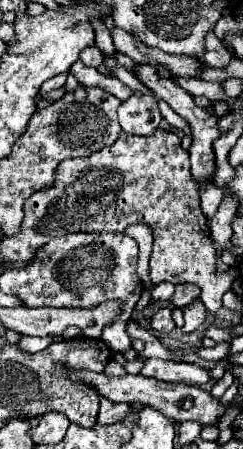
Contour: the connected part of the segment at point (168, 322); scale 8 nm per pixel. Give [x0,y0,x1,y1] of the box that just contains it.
[152,307,174,333]

